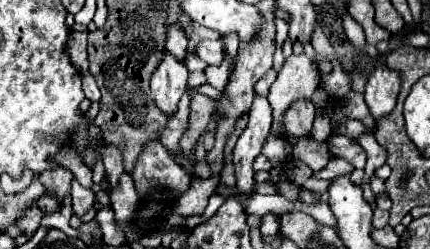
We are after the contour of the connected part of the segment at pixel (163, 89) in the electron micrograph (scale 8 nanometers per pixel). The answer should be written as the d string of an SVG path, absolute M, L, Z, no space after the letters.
M165 53L151 79L151 97L165 115L175 115L181 95L187 91L187 67L171 53Z

